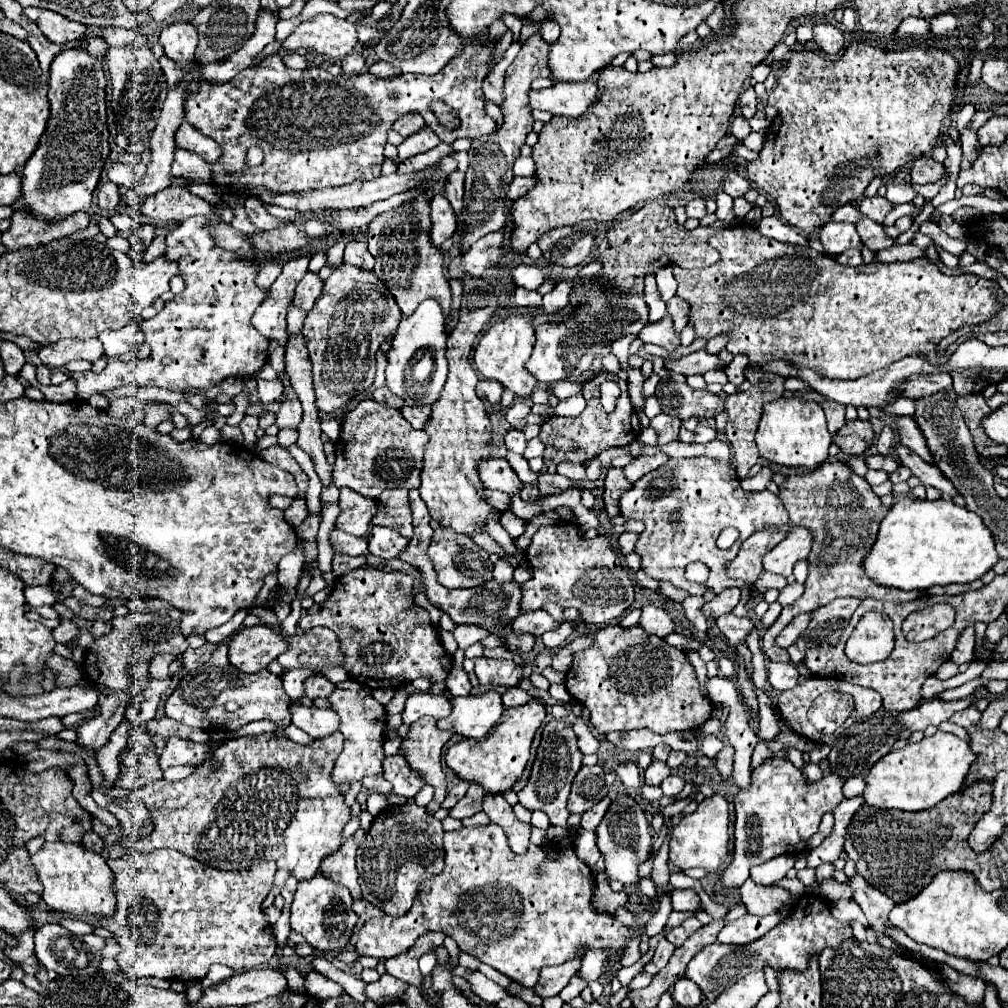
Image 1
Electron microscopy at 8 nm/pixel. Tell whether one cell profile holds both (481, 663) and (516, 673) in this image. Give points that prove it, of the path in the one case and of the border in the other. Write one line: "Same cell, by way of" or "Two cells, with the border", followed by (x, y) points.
Same cell, by way of (505, 680), (513, 677)

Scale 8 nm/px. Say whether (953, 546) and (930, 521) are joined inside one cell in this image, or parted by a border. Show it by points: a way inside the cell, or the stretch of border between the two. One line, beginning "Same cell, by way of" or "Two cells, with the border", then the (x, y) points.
Same cell, by way of (942, 529)

